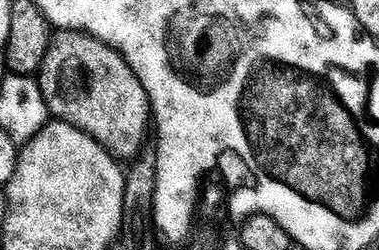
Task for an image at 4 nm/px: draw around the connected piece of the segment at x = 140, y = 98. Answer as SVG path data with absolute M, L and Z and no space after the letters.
M64 30L54 35L55 38L51 42L49 39L45 47L40 73L36 78L38 85L42 87L47 111L55 119L72 124L92 136L115 159L136 157L146 142L146 133L149 130L151 133L152 130L150 97L142 87L142 81L132 72L126 59L100 39L74 30Z

